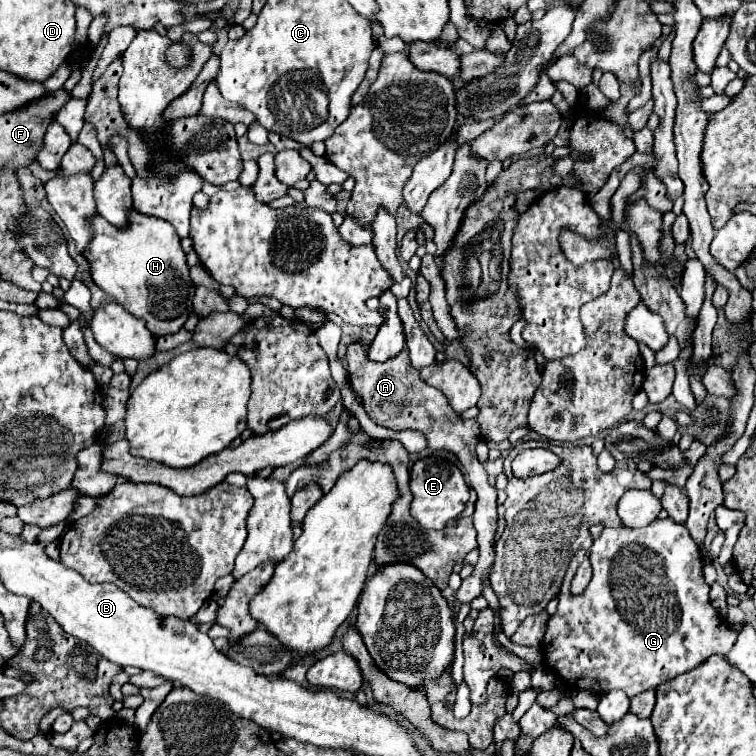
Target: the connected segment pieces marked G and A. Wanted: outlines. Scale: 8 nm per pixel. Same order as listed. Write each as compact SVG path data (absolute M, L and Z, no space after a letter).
M665 518L665 520L655 520L645 528L605 528L601 532L601 536L593 542L591 550L589 550L589 562L593 568L593 578L587 584L585 592L581 594L571 594L569 586L561 586L559 592L559 606L557 612L549 618L547 622L547 632L543 636L541 648L543 648L543 660L545 664L551 668L551 672L555 676L559 676L567 688L573 690L589 690L593 694L603 694L609 690L623 690L629 698L645 692L645 690L655 690L661 682L667 682L687 670L693 670L697 664L701 664L709 654L727 654L737 638L737 632L729 626L729 622L723 620L723 616L711 606L709 602L709 584L703 580L701 568L703 568L703 556L701 550L697 546L697 542L691 538L689 530L683 524L677 524L673 518Z
M353 342L345 350L345 360L347 360L347 370L349 370L349 384L353 390L361 396L363 408L367 416L389 430L419 430L425 434L427 444L431 450L447 450L459 458L463 468L469 474L469 486L477 492L477 502L475 502L475 530L477 530L477 542L479 542L479 562L475 566L475 572L471 578L463 580L455 600L459 604L469 604L473 598L481 594L481 580L487 578L495 550L493 550L493 536L497 530L497 492L487 484L487 472L483 464L479 464L475 456L475 444L479 442L479 430L475 420L463 422L459 414L453 414L453 408L449 406L447 398L441 394L441 390L425 384L419 376L419 372L411 366L409 360L409 350L403 348L395 358L389 358L385 362L373 362L369 360L369 350L361 342Z

